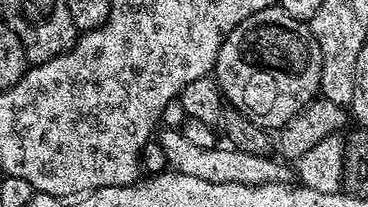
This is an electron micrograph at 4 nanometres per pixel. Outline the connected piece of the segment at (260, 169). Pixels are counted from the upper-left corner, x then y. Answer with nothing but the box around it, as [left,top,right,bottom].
[158,129,294,185]

